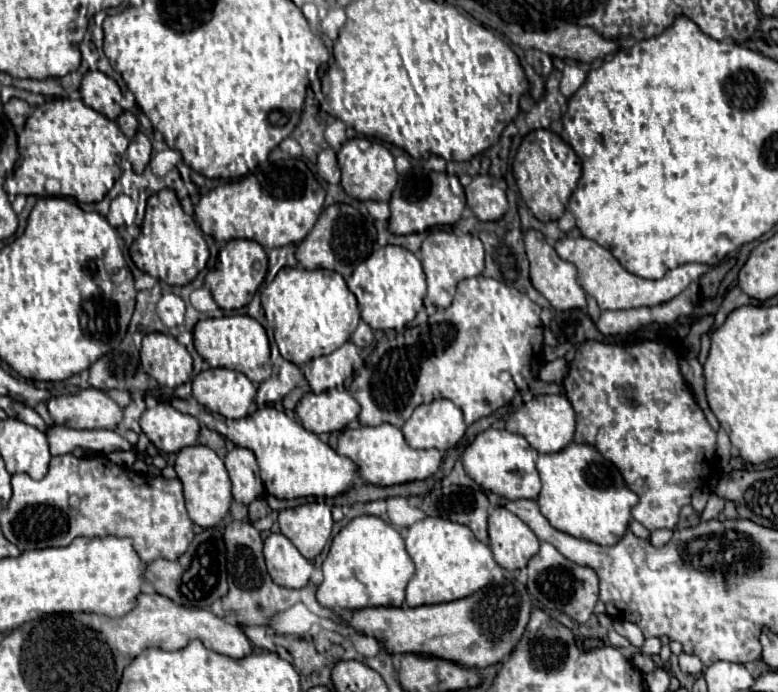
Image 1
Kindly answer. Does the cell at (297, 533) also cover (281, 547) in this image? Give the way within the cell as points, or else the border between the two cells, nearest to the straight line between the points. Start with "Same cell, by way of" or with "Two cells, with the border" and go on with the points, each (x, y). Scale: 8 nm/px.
Two cells, with the border (277, 530), (290, 539), (296, 546), (296, 549), (306, 559), (313, 560)

